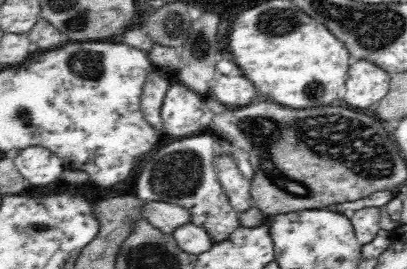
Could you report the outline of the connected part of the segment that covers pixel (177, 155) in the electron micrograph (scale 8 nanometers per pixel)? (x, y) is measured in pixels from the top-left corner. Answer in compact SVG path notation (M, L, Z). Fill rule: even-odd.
M204 131L174 141L155 151L144 163L136 180L137 197L143 201L175 203L189 208L193 225L205 228L214 244L225 242L240 227L240 221L217 181L213 162L215 136Z

